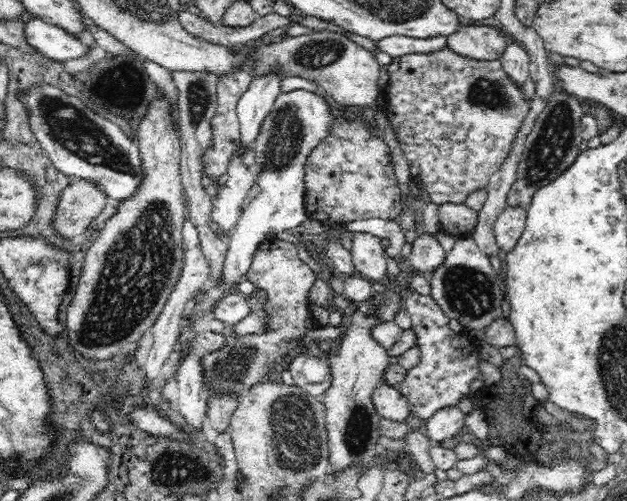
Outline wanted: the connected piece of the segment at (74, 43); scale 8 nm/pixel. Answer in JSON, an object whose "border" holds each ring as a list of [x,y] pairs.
{"border":[[[36,17],[26,21],[24,30],[27,43],[36,52],[57,63],[79,59],[89,51],[89,46],[81,43],[74,33],[61,26],[47,24]]]}

